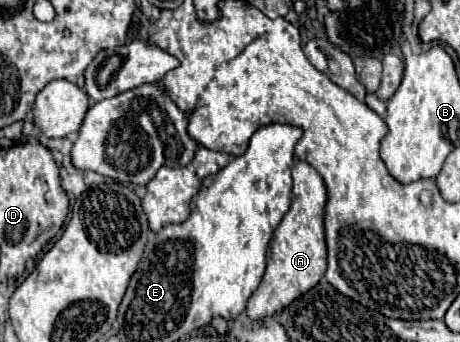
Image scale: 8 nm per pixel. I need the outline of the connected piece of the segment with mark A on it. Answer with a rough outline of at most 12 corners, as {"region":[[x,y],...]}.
{"region":[[292,167],[292,203],[272,235],[246,313],[268,319],[326,271],[322,177]]}

